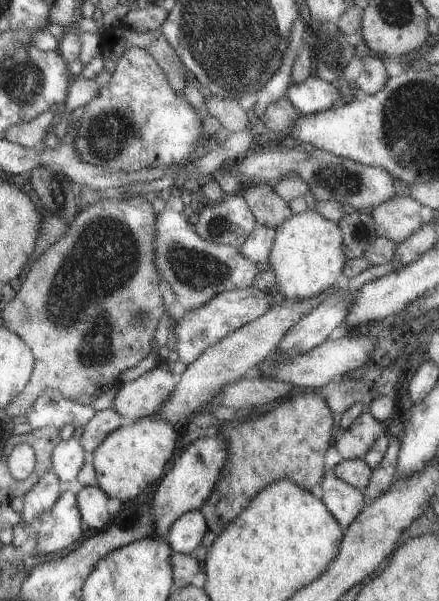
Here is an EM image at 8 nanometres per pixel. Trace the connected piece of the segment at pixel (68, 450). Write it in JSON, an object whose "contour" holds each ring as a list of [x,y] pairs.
{"contour":[[[74,438],[61,440],[51,452],[51,471],[64,486],[72,481],[83,466],[84,450]]]}

